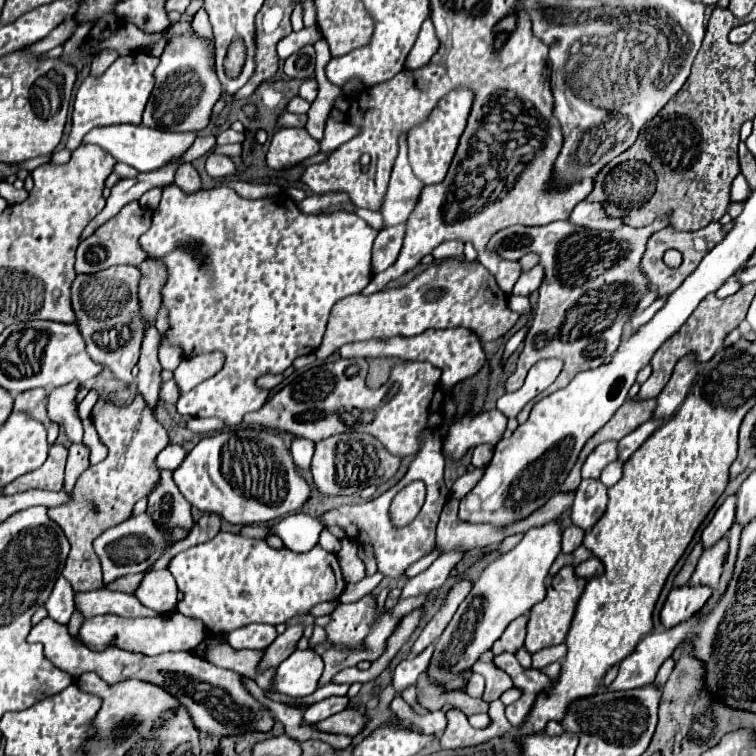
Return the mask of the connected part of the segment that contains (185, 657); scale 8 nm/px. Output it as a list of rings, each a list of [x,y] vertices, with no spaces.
[[[44,618],[40,624],[32,626],[28,634],[28,642],[40,642],[44,646],[44,656],[50,662],[54,662],[60,670],[68,672],[72,678],[80,678],[80,674],[84,672],[96,672],[108,684],[126,678],[138,678],[164,686],[188,708],[196,728],[208,736],[226,738],[246,732],[270,732],[274,728],[276,718],[270,714],[270,710],[264,704],[260,704],[246,690],[242,678],[236,672],[212,666],[208,660],[202,660],[192,652],[144,656],[144,654],[120,650],[116,646],[110,646],[102,652],[92,652],[78,638],[72,638],[66,626],[54,622],[52,618]]]

